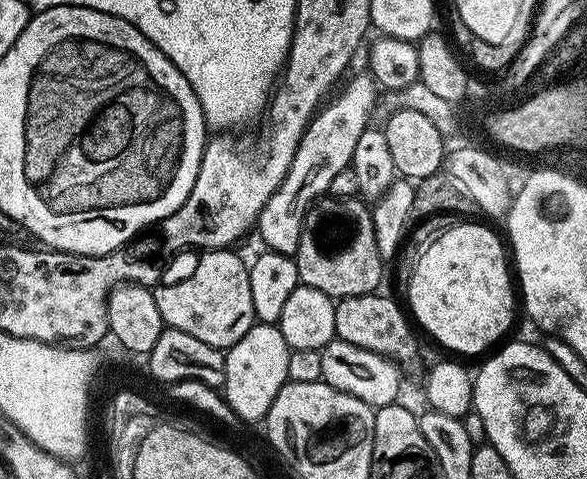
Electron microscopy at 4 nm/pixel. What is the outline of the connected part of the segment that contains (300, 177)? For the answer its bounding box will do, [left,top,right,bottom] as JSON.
[255,75,379,256]

